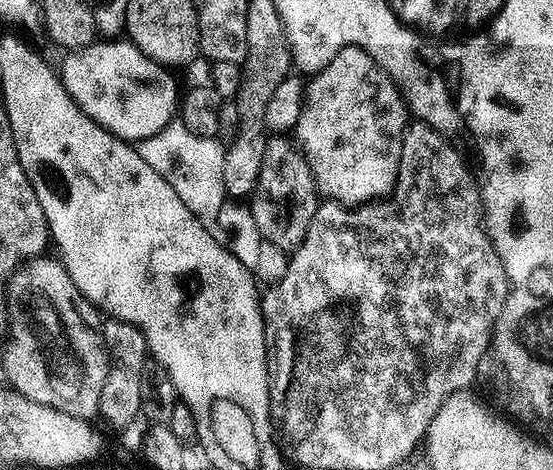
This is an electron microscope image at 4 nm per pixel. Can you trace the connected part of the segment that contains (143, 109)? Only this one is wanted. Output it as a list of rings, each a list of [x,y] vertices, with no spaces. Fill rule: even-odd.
[[[94,40],[82,50],[70,50],[64,55],[65,63],[59,66],[61,82],[67,92],[79,104],[79,108],[91,120],[99,123],[104,130],[109,130],[116,138],[142,140],[157,133],[164,125],[171,122],[179,110],[179,89],[170,71],[151,60],[139,48],[128,40]]]

